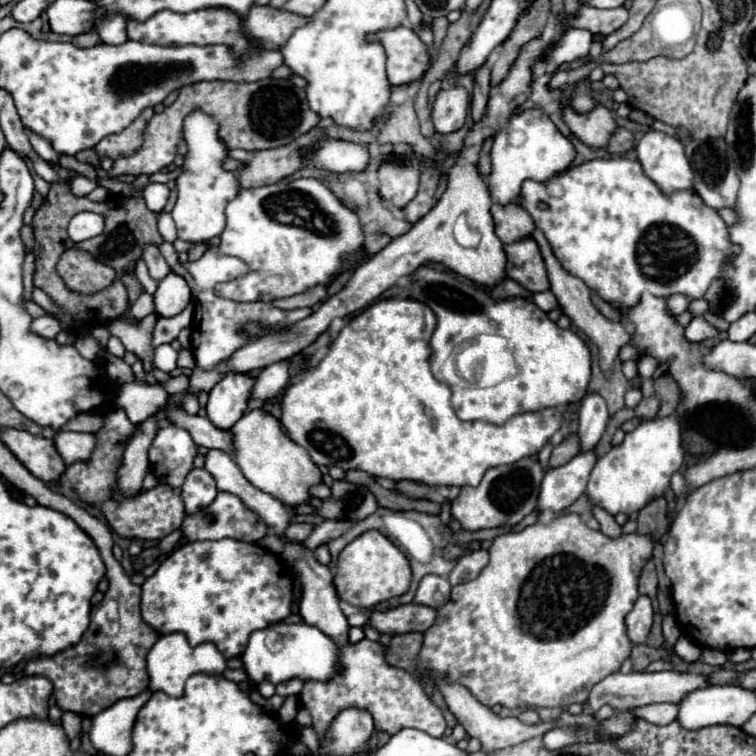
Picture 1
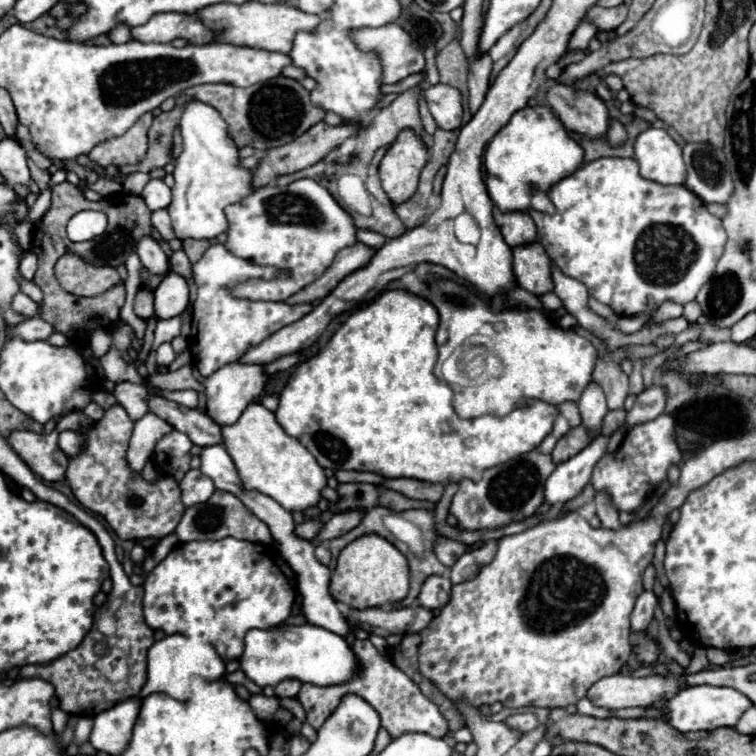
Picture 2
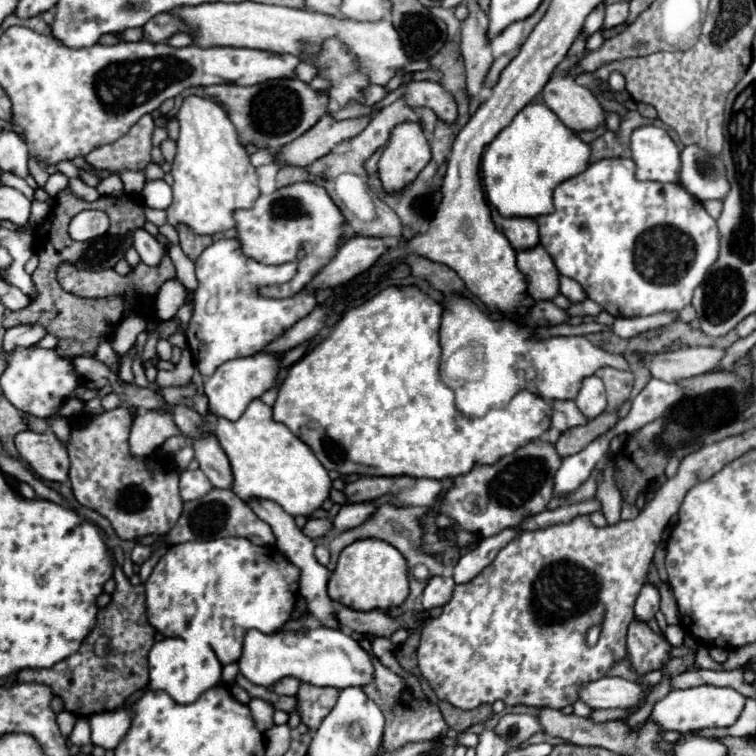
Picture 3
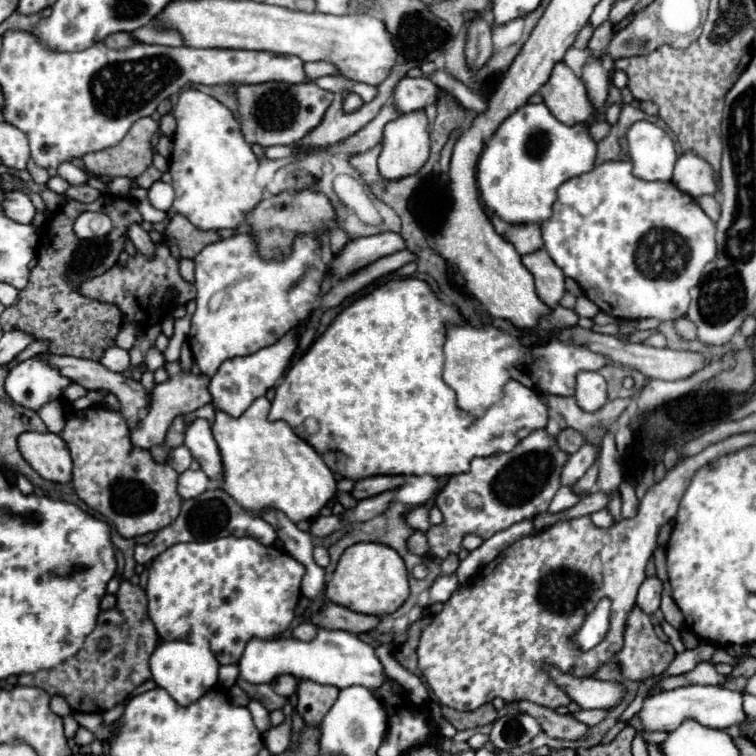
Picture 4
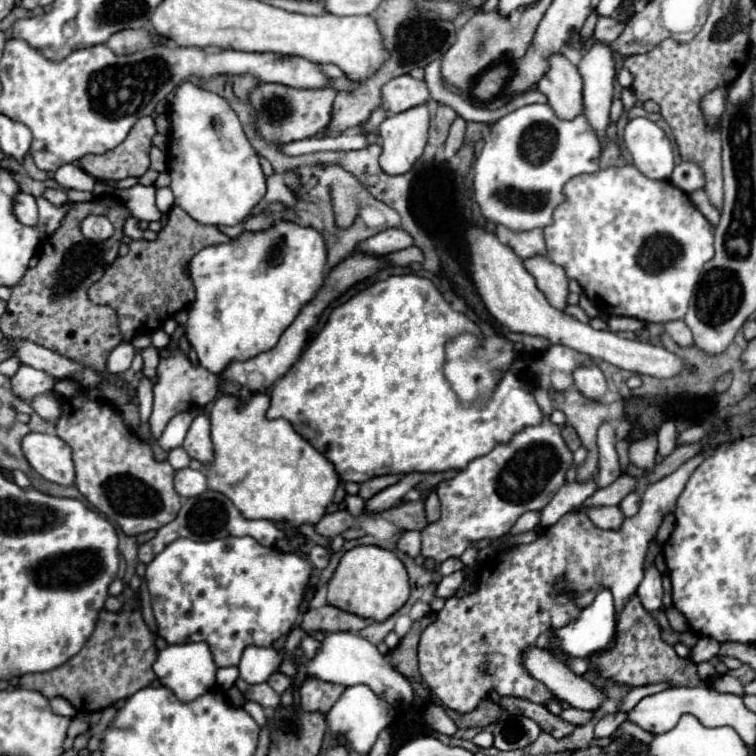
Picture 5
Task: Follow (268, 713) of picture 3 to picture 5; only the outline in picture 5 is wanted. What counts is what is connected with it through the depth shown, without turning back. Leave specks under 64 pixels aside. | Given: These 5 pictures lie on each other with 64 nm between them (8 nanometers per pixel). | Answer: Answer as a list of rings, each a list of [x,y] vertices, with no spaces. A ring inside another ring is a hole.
[[[246,702],[244,704],[244,710],[256,720],[258,726],[264,726],[266,724],[266,712],[264,712],[264,708],[258,702]]]

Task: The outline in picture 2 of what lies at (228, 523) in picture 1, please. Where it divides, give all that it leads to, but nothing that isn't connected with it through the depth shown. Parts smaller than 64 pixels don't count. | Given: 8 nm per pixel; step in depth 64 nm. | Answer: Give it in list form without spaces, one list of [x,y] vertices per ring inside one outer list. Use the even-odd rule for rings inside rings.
[[[216,490],[212,498],[200,506],[186,508],[178,528],[176,528],[178,540],[180,542],[192,542],[192,540],[222,540],[226,536],[238,538],[238,540],[248,540],[248,542],[258,542],[258,544],[270,544],[272,534],[268,532],[268,526],[258,520],[234,494]]]

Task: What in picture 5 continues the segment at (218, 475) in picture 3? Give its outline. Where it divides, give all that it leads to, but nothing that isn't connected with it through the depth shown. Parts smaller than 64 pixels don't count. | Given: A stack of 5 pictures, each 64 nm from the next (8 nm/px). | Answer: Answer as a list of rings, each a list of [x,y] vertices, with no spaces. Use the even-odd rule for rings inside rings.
[[[206,414],[194,418],[192,426],[188,428],[182,448],[190,454],[190,458],[200,460],[204,466],[212,464],[214,448],[212,448],[212,438],[210,438],[210,420]]]

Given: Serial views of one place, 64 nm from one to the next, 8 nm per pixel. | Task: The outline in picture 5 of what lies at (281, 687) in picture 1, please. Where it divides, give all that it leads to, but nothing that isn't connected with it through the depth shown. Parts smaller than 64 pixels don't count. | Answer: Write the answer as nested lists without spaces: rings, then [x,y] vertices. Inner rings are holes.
[[[274,672],[274,674],[270,676],[268,684],[274,688],[276,694],[284,694],[284,692],[292,686],[292,678],[286,676],[286,674],[282,674],[282,672]]]

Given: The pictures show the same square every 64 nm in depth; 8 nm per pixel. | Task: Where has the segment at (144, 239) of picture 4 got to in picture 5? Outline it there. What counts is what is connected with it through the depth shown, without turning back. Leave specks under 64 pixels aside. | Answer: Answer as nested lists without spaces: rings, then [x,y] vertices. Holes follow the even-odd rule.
[[[128,218],[128,220],[126,220],[126,224],[124,224],[124,234],[130,236],[132,240],[134,240],[134,238],[144,238],[144,232],[142,232],[142,228],[138,226],[138,220],[136,220],[136,218]]]

